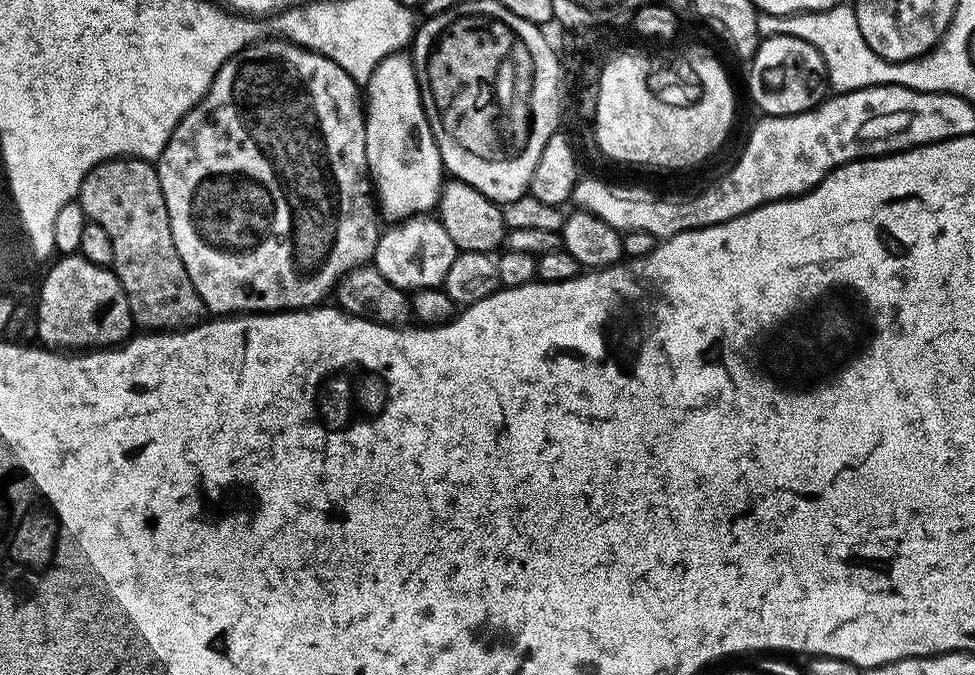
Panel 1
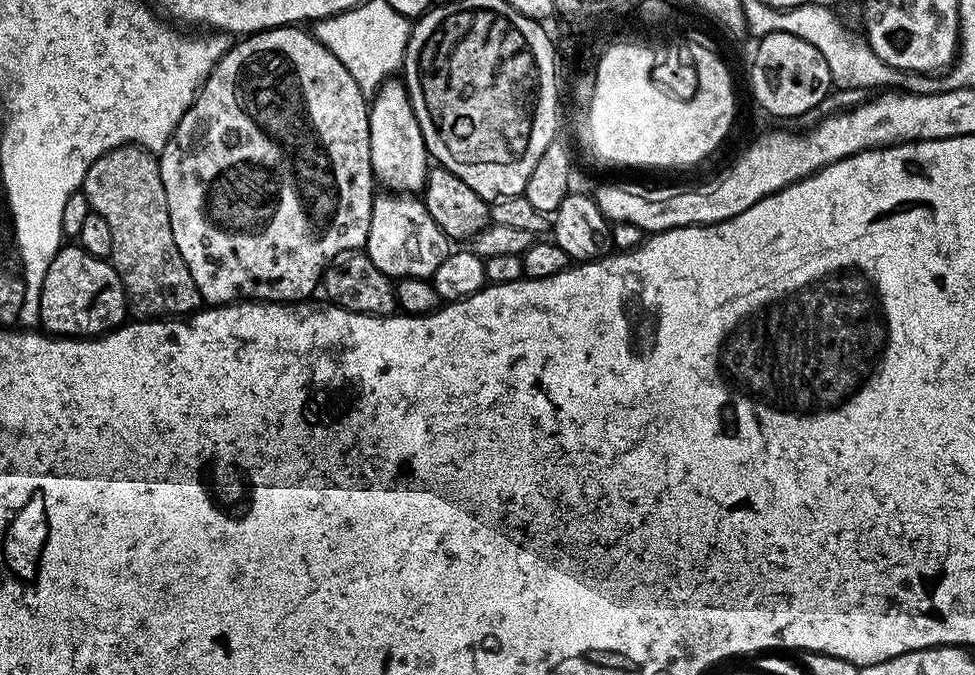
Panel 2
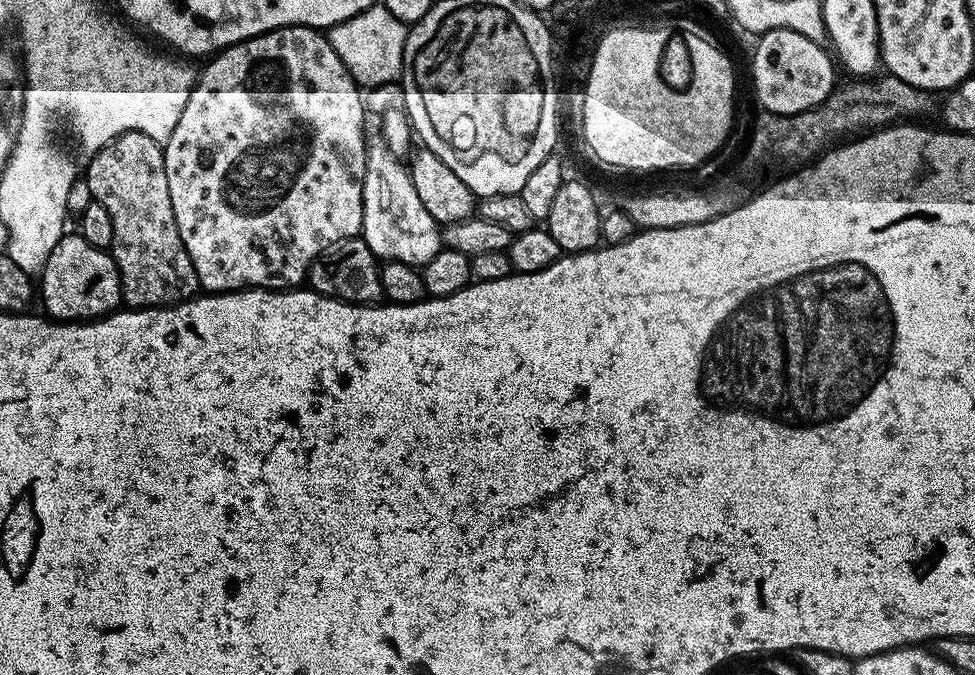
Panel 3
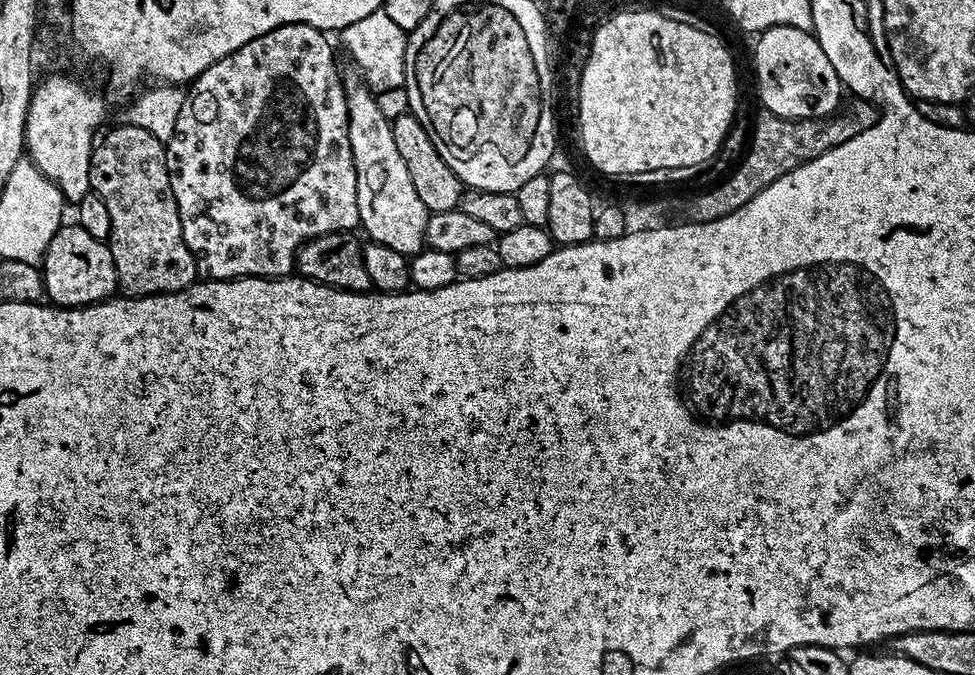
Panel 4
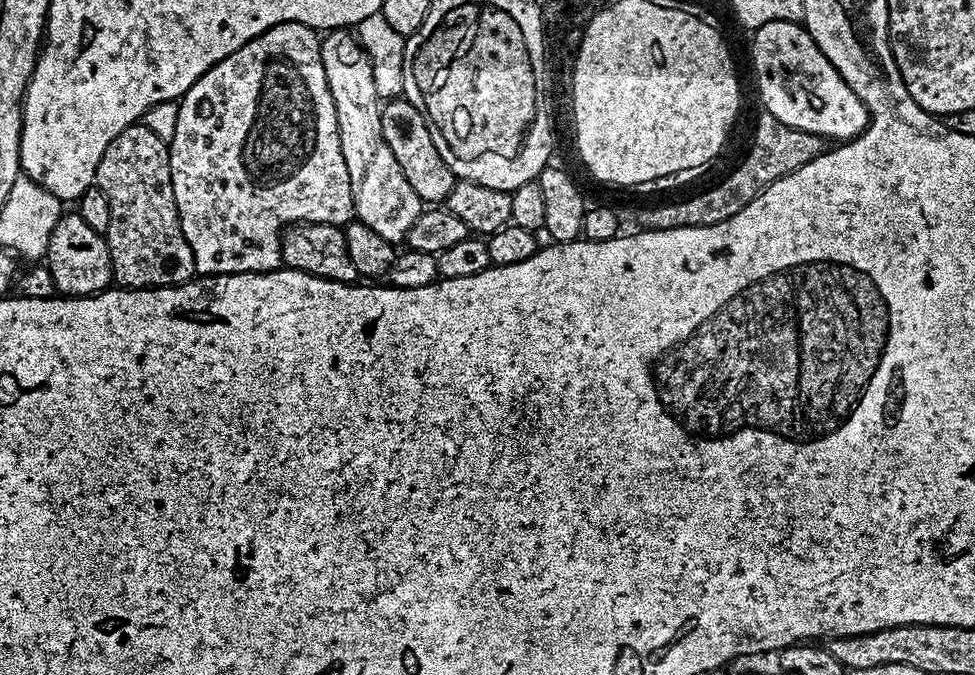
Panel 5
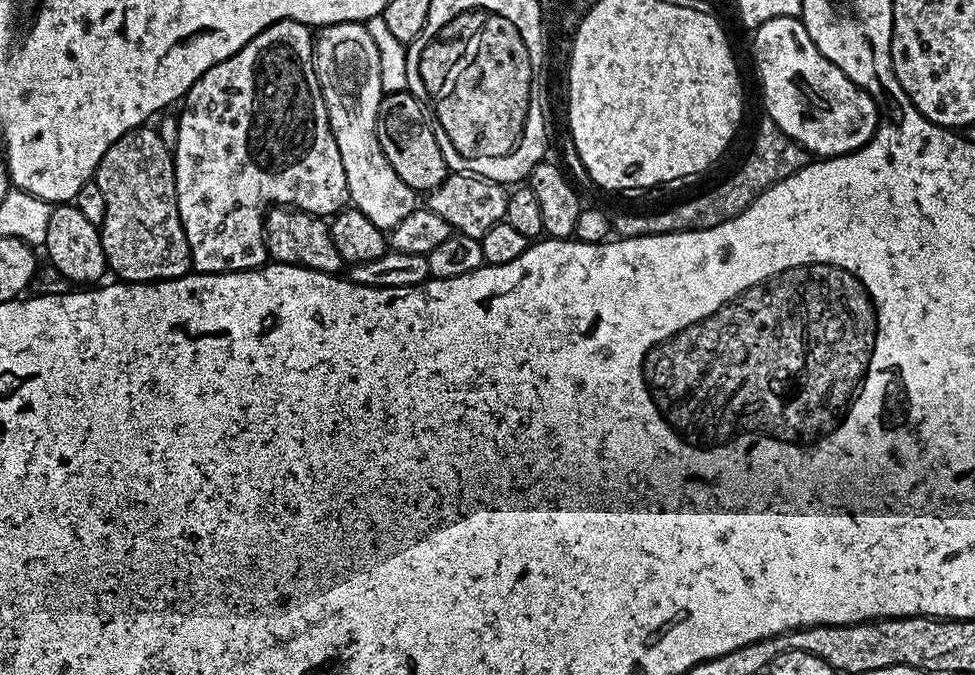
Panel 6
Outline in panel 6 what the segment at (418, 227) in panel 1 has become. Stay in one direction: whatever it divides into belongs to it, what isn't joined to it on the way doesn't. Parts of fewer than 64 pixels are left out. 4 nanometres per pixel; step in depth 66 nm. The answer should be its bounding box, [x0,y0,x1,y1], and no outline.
[314,23,418,230]

